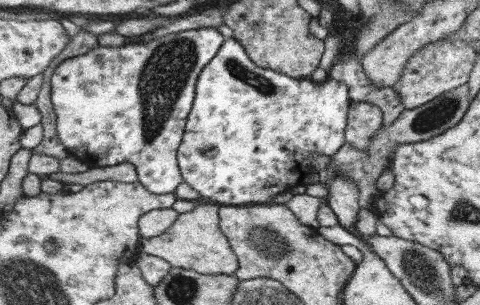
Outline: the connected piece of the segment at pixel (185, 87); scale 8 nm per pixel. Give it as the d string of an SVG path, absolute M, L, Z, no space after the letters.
M213 27L192 28L188 31L179 31L178 33L170 33L163 35L160 39L148 41L146 47L144 45L124 45L124 47L96 47L93 50L78 56L68 57L54 67L50 73L50 103L52 104L52 111L54 112L55 130L60 140L60 143L68 150L70 156L75 157L81 162L86 163L89 167L97 166L113 166L121 163L129 163L135 167L137 173L137 180L146 188L146 191L154 195L162 195L173 193L176 186L180 184L183 179L176 165L176 150L181 142L185 121L190 111L193 97L195 83L200 73L200 70L214 57L218 51L220 44L225 39Z

